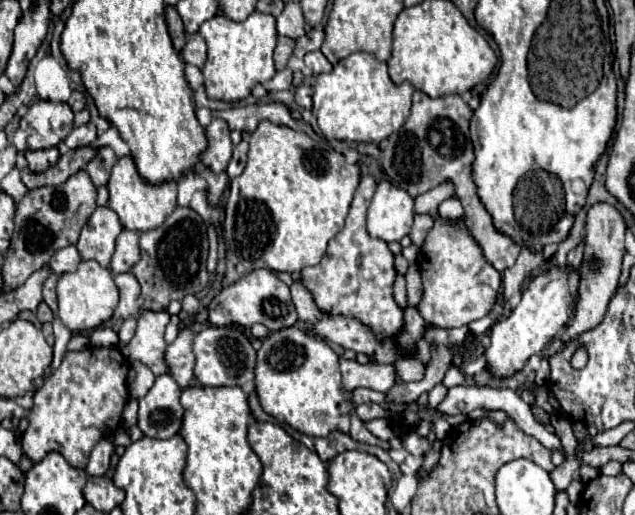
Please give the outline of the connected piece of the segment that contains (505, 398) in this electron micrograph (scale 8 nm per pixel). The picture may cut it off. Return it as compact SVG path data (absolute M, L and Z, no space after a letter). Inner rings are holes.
M460 385L460 387L452 387L452 389L448 389L448 395L446 395L446 399L436 407L436 411L438 413L442 413L442 415L458 415L458 413L470 413L470 411L474 411L474 409L488 409L488 411L504 411L510 419L514 419L516 421L516 425L524 431L524 433L528 433L528 435L532 435L532 437L536 437L546 449L560 449L562 451L562 445L560 445L560 439L554 435L554 433L548 433L546 429L544 429L544 425L540 425L536 419L532 419L532 411L530 411L530 405L528 403L524 403L522 399L520 399L520 395L514 391L514 389L494 389L494 387L478 387L478 385Z

